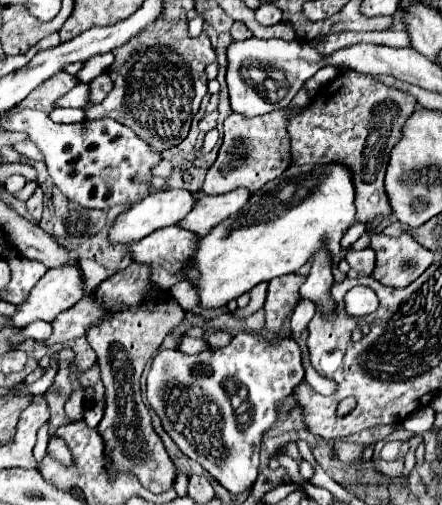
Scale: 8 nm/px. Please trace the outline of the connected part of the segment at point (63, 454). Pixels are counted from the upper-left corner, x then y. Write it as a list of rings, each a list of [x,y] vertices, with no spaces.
[[[51,438],[49,440],[49,448],[47,448],[55,458],[59,458],[61,462],[67,462],[67,464],[71,464],[71,454],[69,454],[69,450],[63,446],[63,442],[59,442],[57,438]]]

